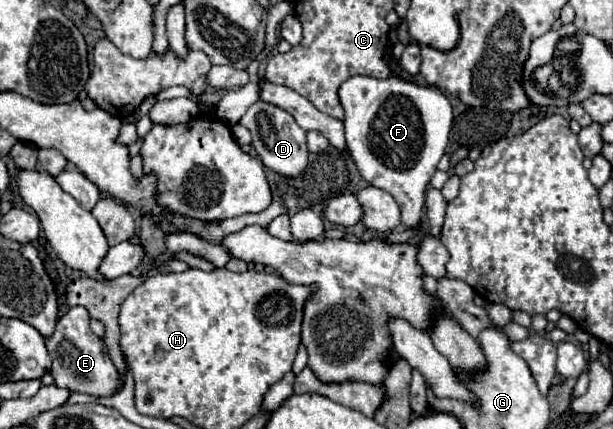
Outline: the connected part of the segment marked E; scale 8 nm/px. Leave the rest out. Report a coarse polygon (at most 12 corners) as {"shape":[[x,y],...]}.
{"shape":[[71,307],[47,339],[57,387],[111,397],[121,373]]}

